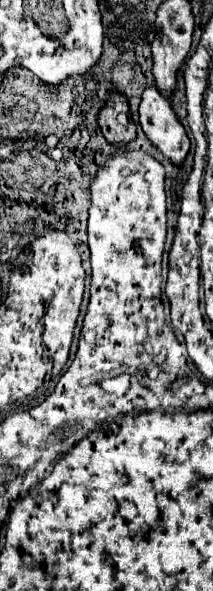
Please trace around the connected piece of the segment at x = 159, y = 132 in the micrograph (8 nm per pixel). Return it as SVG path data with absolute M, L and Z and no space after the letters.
M147 88L139 106L139 124L149 142L173 164L183 164L189 152L189 138L177 120L169 100L159 96L155 88Z

